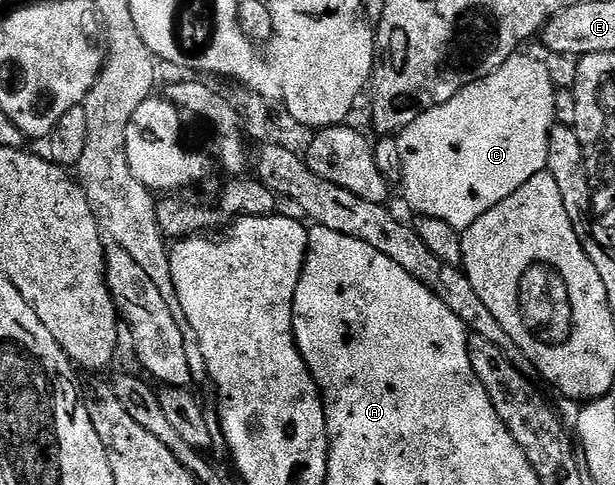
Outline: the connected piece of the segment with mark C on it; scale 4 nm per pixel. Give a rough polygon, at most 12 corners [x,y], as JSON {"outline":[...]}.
{"outline":[[517,55],[398,136],[404,201],[466,230],[548,168],[556,85]]}

